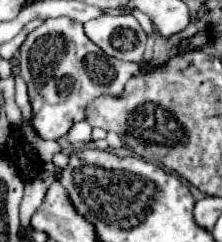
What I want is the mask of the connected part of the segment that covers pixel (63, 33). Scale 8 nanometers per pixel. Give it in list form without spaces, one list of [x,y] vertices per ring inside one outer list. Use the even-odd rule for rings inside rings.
[[[55,17],[45,19],[35,31],[31,31],[21,45],[21,77],[29,89],[29,103],[31,103],[31,119],[29,125],[35,133],[43,139],[61,139],[67,135],[73,123],[85,121],[85,109],[101,95],[121,95],[125,83],[141,73],[139,63],[127,63],[115,57],[105,55],[83,31],[83,25],[69,19],[69,17]]]

